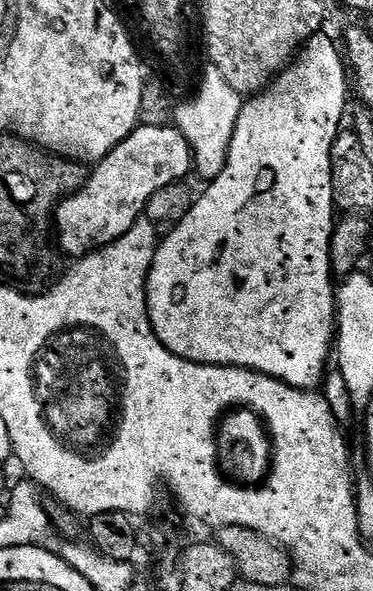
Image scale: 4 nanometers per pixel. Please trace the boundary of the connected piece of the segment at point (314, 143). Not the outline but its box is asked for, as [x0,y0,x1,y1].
[148,34,350,391]

